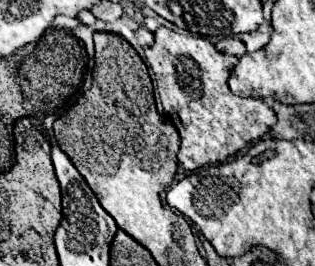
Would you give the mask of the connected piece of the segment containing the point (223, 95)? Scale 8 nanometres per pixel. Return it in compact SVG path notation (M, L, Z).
M158 27L154 39L154 45L144 51L144 63L156 77L164 113L182 137L178 161L186 171L220 165L240 155L250 143L258 141L274 127L276 113L268 103L238 97L230 91L228 79L238 57L216 51L206 37L178 33L168 27Z

